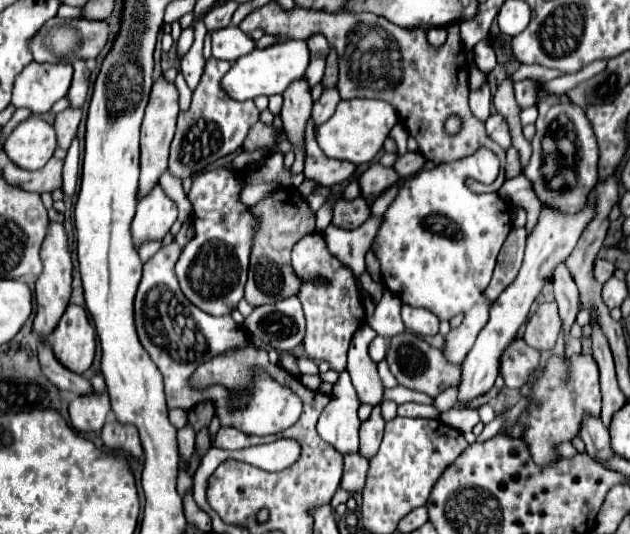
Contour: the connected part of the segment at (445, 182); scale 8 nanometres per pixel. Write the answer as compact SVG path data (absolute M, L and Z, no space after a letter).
M480 150L470 158L434 166L430 170L422 170L406 178L406 184L400 188L400 194L384 212L378 234L372 244L372 252L380 262L380 274L384 286L394 294L398 294L402 302L410 306L428 308L440 320L450 320L456 314L464 312L462 326L458 326L448 334L448 346L444 356L446 360L450 360L450 364L462 364L478 332L488 322L488 308L492 302L488 302L482 296L482 292L486 290L492 278L498 250L506 240L508 232L512 230L510 208L498 196L498 192L476 194L466 186L466 178L478 178L480 182L486 180L486 184L490 184L496 176L498 176L498 158L490 150Z

